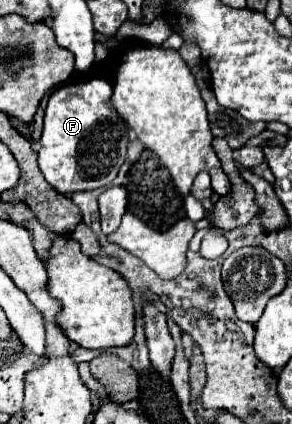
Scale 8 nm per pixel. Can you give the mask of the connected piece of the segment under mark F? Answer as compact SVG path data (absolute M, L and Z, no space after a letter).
M103 78L59 86L47 102L39 150L39 168L45 180L61 194L109 186L127 152L127 124L111 104L113 88Z

